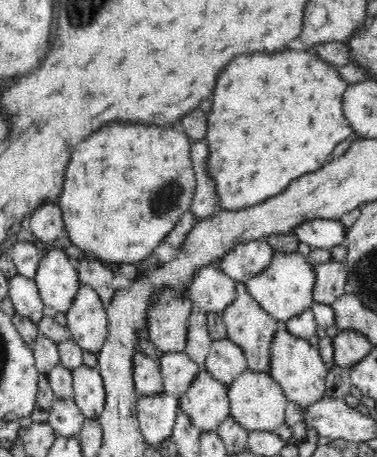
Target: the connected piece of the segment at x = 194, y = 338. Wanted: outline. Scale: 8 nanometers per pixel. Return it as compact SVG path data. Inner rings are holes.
M194 309L190 314L188 323L184 353L202 368L210 353L211 344L214 342L207 328L207 316Z

